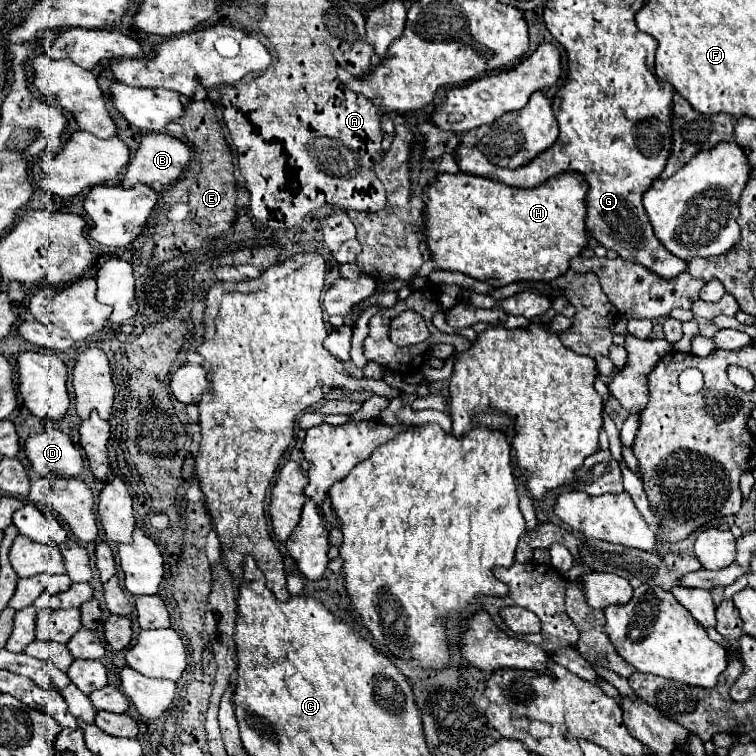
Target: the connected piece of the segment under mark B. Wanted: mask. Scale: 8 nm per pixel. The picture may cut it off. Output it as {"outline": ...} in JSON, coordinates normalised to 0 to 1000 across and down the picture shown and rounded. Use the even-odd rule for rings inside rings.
{"outline":[[[197,175],[192,180],[187,180],[184,196],[179,198],[179,204],[173,206],[168,222],[165,222],[165,233],[157,241],[157,246],[168,249],[176,246],[181,241],[197,243],[197,246],[221,246],[229,243],[231,238],[237,238],[242,222],[250,217],[253,212],[253,198],[247,190],[242,190],[239,185],[224,180],[224,177],[213,177],[213,175]]]}

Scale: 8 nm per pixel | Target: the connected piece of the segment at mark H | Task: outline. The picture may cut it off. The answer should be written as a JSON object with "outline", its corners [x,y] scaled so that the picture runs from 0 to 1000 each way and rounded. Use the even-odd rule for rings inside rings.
{"outline":[[[615,228],[581,230],[570,246],[562,249],[562,323],[570,344],[581,357],[610,360],[620,368],[647,373],[655,381],[679,373],[729,373],[750,360],[750,347],[774,328],[774,257],[776,241],[766,230],[729,233],[708,249],[676,249],[639,233]]]}

